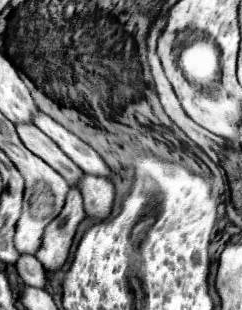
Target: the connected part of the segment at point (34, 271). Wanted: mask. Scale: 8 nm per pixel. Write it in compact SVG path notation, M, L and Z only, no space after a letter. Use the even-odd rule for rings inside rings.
M22 254L20 260L16 262L16 268L18 268L18 274L22 276L22 280L24 280L28 286L46 288L46 284L48 284L46 270L44 270L44 266L40 264L40 260L38 260L36 256Z

